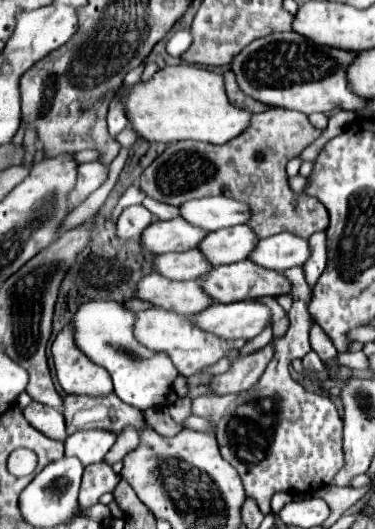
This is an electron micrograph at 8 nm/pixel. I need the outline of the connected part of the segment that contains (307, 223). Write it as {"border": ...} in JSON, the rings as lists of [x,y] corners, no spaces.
{"border":[[[268,109],[256,113],[246,135],[238,135],[226,145],[198,143],[198,141],[178,141],[164,149],[160,157],[142,173],[140,189],[168,205],[182,205],[190,199],[210,197],[210,195],[230,195],[234,199],[246,199],[254,203],[254,223],[248,223],[258,231],[258,237],[270,237],[282,231],[310,237],[316,231],[326,231],[328,211],[316,197],[296,195],[288,185],[286,163],[300,155],[322,131],[314,129],[306,115],[286,109]]]}

